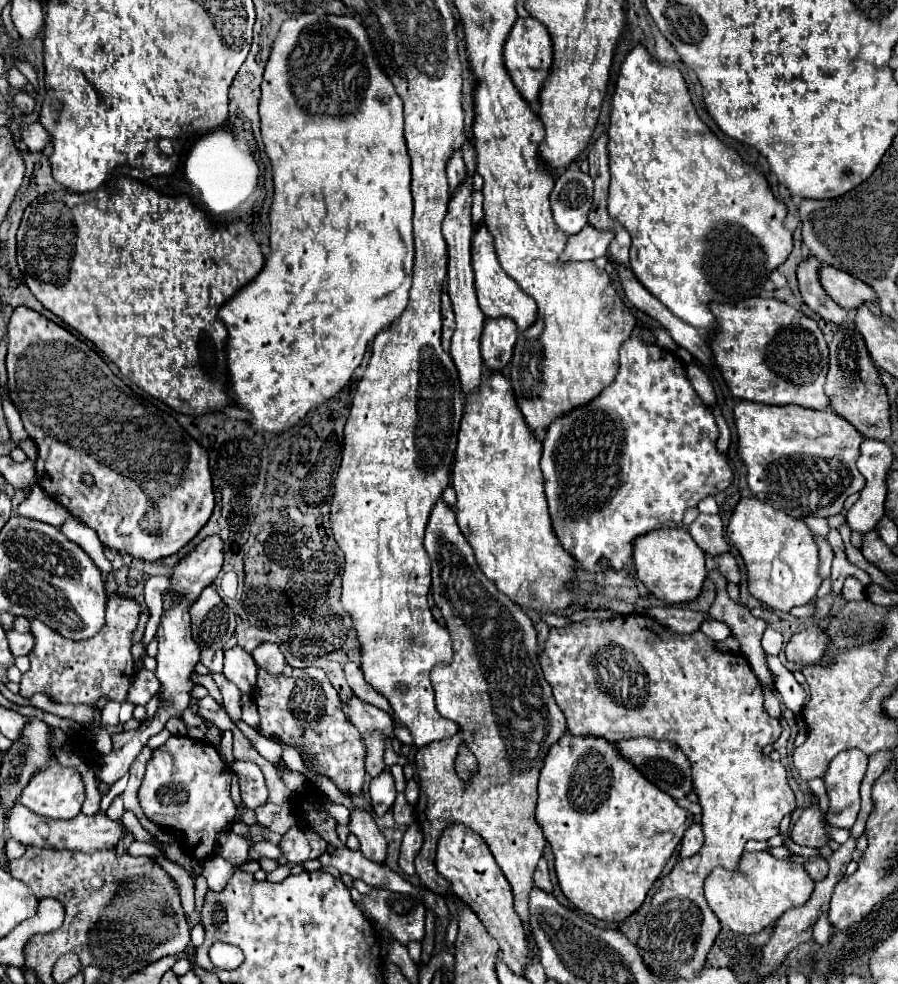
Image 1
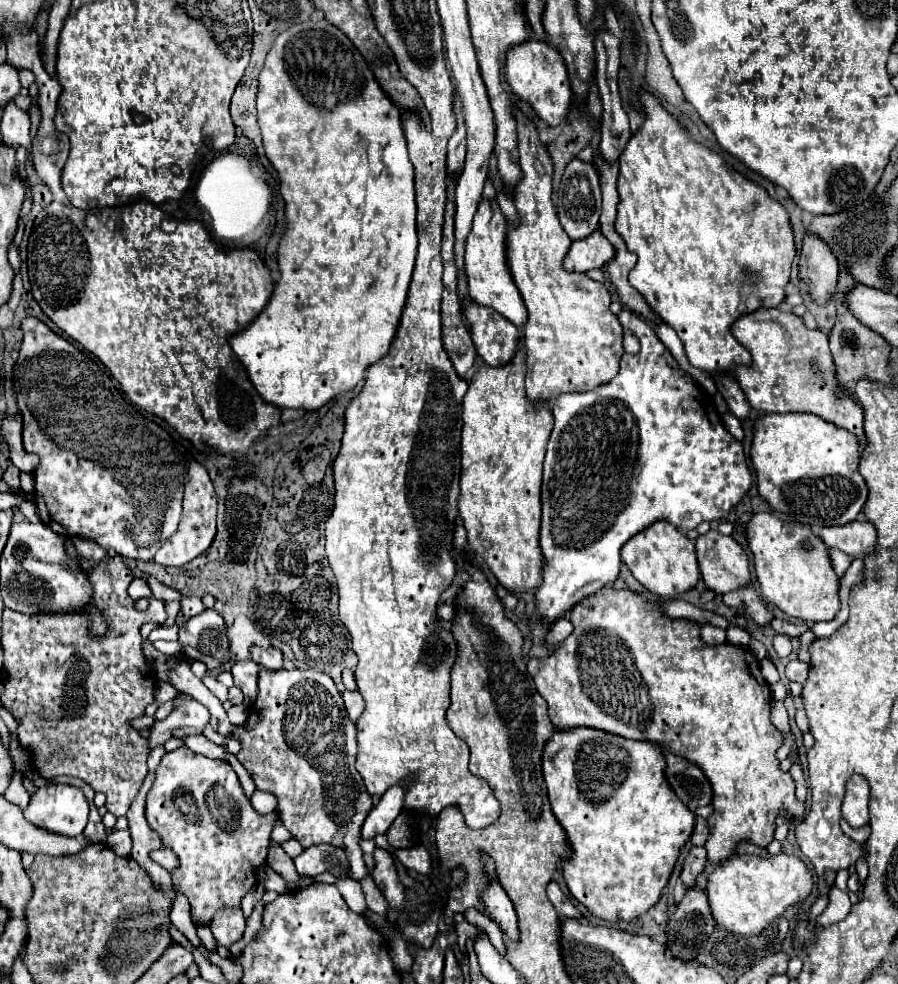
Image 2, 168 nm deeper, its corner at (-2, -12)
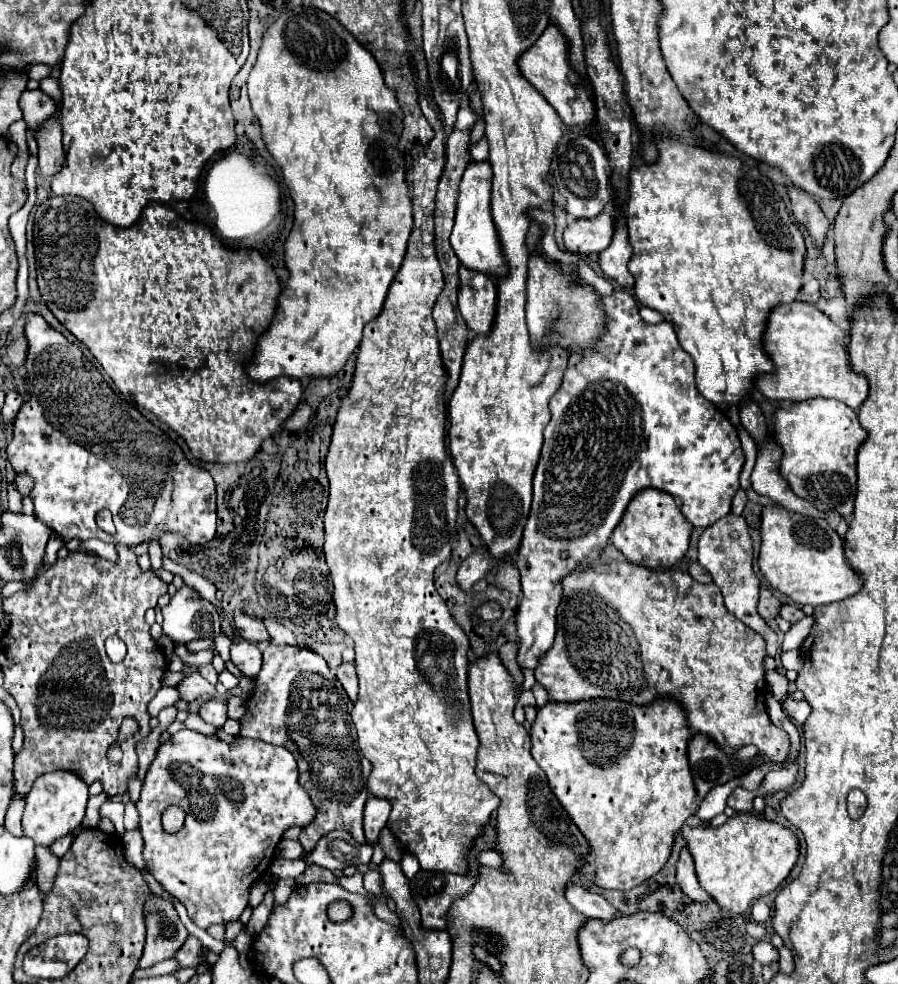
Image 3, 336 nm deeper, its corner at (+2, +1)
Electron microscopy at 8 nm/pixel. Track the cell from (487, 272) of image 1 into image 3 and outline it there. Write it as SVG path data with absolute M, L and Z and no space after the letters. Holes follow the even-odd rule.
M472 161L462 177L460 183L460 197L458 197L458 209L456 209L456 221L454 221L454 229L450 235L450 243L452 249L456 251L458 259L474 269L474 271L482 271L482 273L496 273L496 275L504 275L506 273L506 261L502 257L502 249L500 249L500 241L498 241L498 233L490 215L490 187L492 187L492 167L490 161Z

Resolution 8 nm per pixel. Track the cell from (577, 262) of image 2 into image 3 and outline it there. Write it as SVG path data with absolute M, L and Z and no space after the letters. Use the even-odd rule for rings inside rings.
M604 209L592 219L576 219L564 231L564 245L572 253L600 253L604 251L614 235L612 209Z

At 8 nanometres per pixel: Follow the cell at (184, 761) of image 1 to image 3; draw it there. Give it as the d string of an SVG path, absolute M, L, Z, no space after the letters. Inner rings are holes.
M190 729L172 735L168 743L158 747L146 771L136 807L140 811L140 831L144 837L142 855L146 867L164 891L186 907L192 923L202 929L240 919L248 905L250 887L264 877L274 861L274 851L282 833L292 825L304 827L316 819L316 807L298 783L296 759L288 749L240 735L234 743L224 743L218 737L208 737ZM170 805L180 805L186 811L184 827L178 833L162 831L162 813Z

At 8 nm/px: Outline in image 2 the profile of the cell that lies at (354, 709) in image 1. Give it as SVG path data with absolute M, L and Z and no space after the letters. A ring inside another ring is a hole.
M356 690L356 692L344 692L342 694L342 698L344 698L344 704L346 704L346 712L348 712L348 718L352 720L352 722L356 722L360 716L362 716L362 710L364 710L364 698L360 696L360 692Z

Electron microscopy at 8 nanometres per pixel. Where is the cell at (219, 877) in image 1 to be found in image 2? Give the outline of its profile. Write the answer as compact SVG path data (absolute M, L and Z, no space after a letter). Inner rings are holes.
M222 908L212 916L212 922L210 922L210 930L216 942L226 948L232 942L242 938L244 926L246 926L246 918L240 908Z

